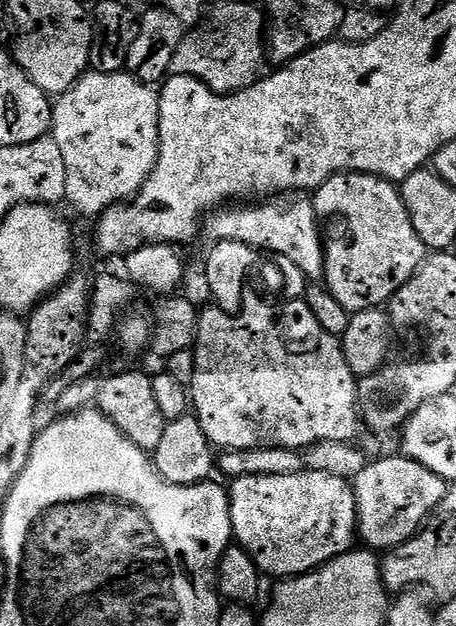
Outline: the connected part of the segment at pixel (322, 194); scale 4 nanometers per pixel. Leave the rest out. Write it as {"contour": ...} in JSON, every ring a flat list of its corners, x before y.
{"contour":[[339,172,316,189,311,201,321,221,341,220,348,231,348,240,328,240,324,249,323,283,328,293,350,314,383,309,394,293,402,290,406,282,410,282,430,252,422,238,418,238,418,233,410,222,410,214,406,214,399,187,391,180,372,176,368,172]]}

